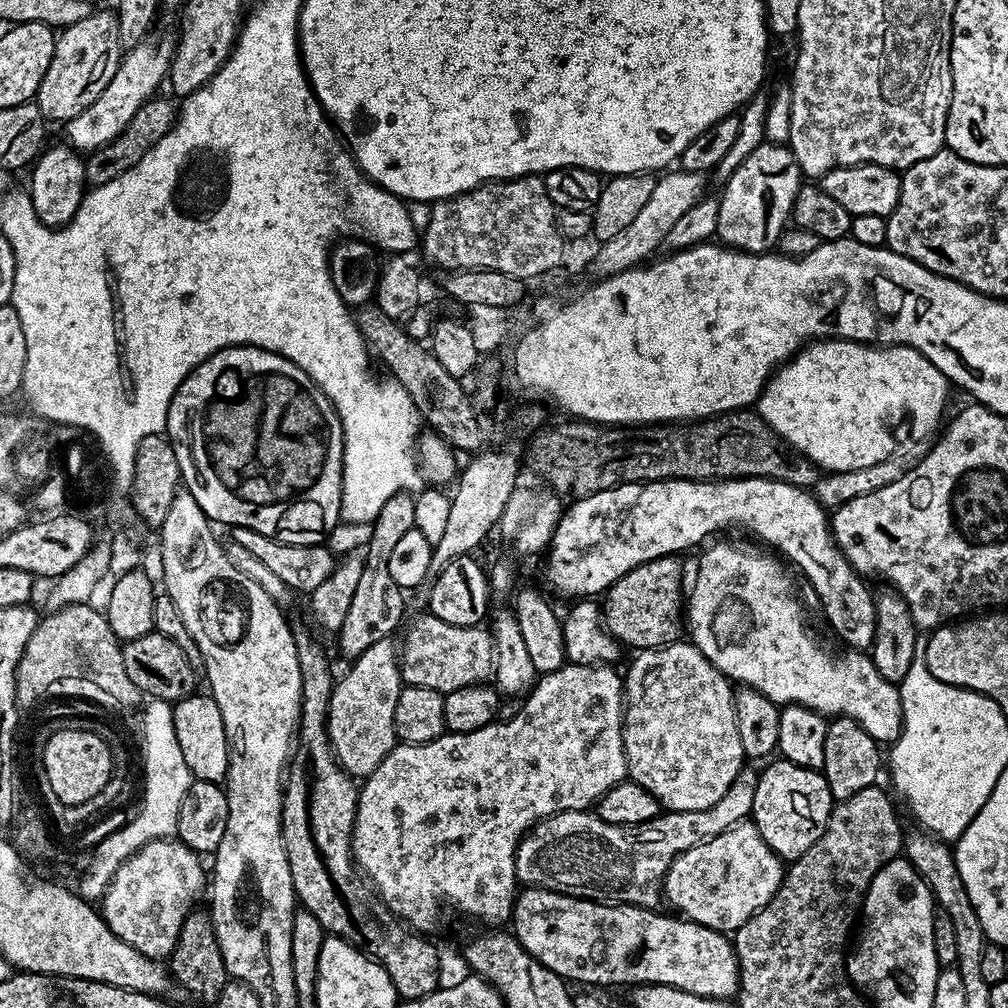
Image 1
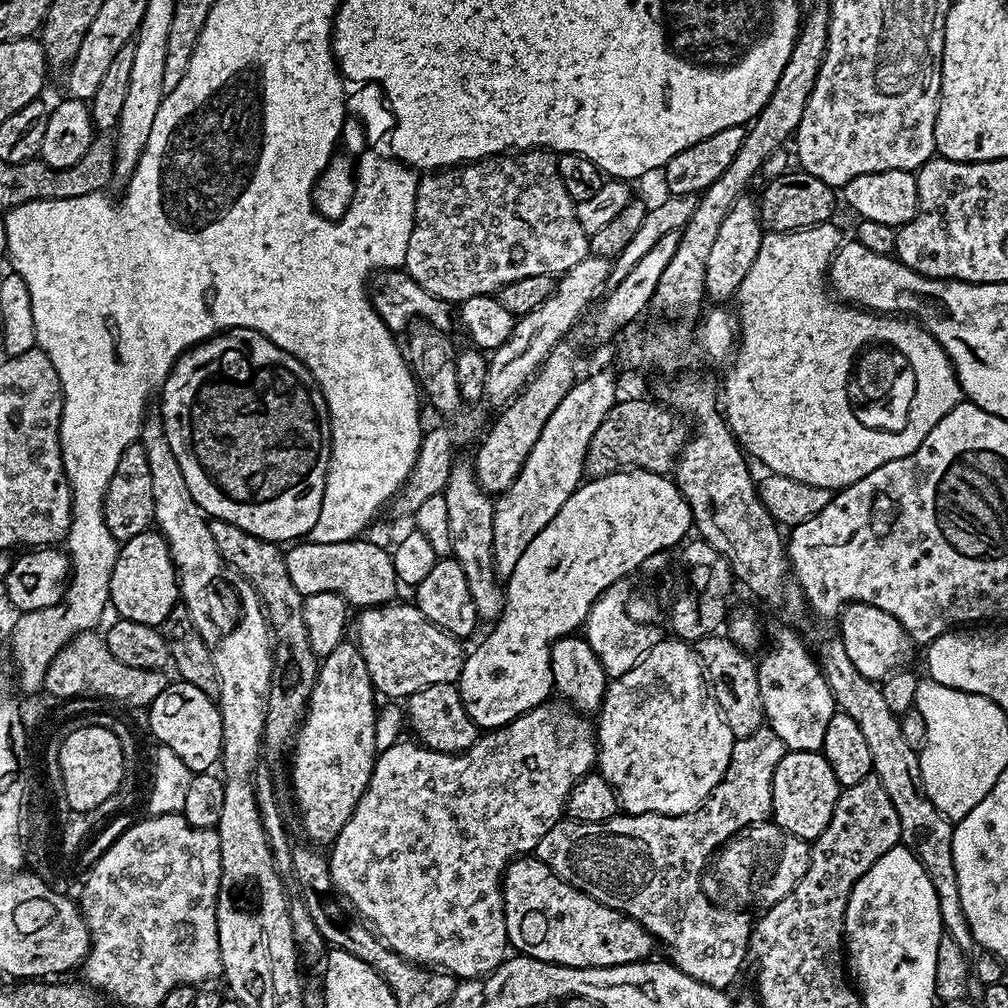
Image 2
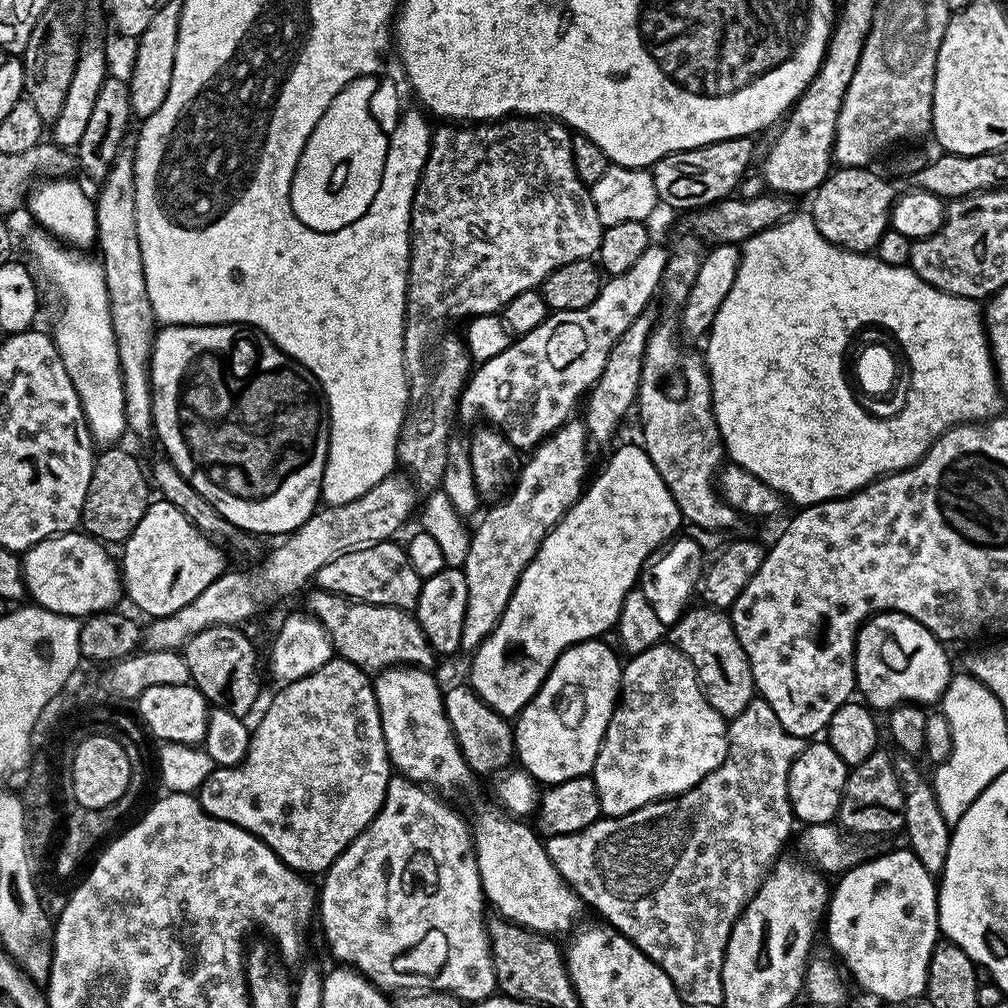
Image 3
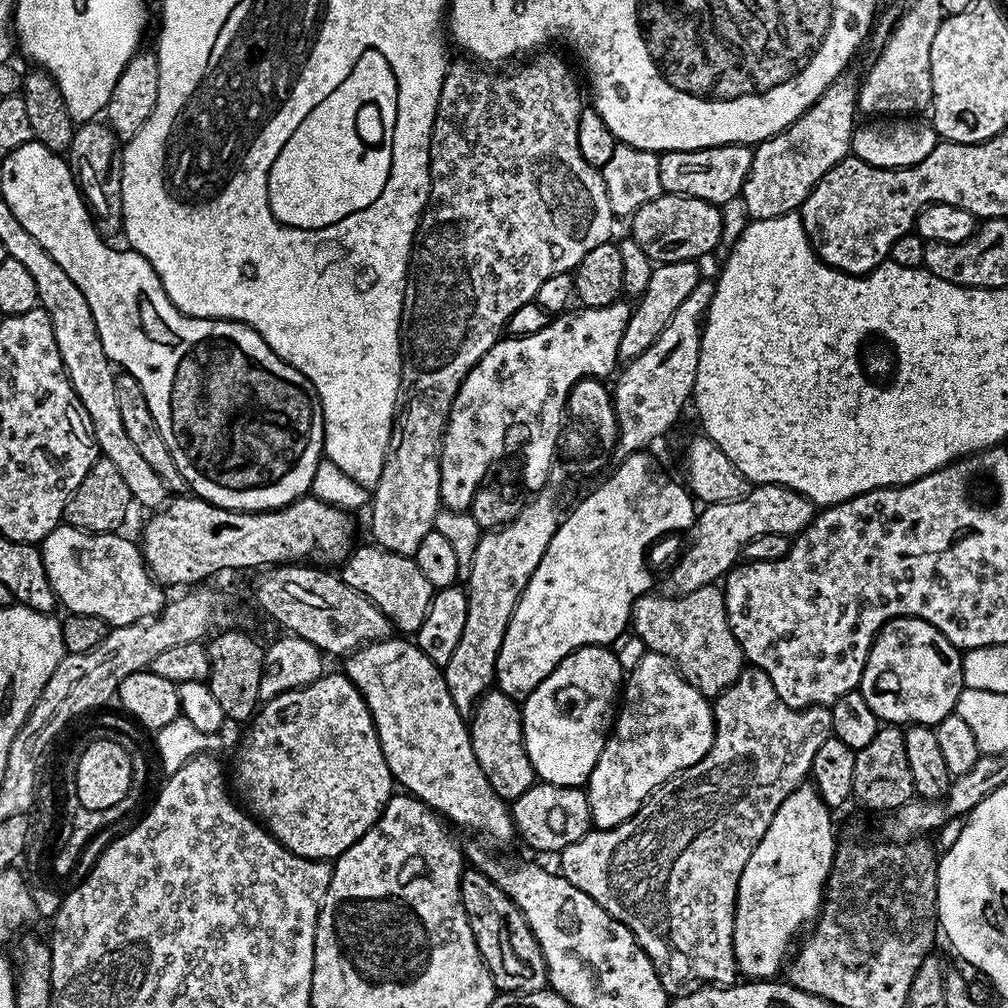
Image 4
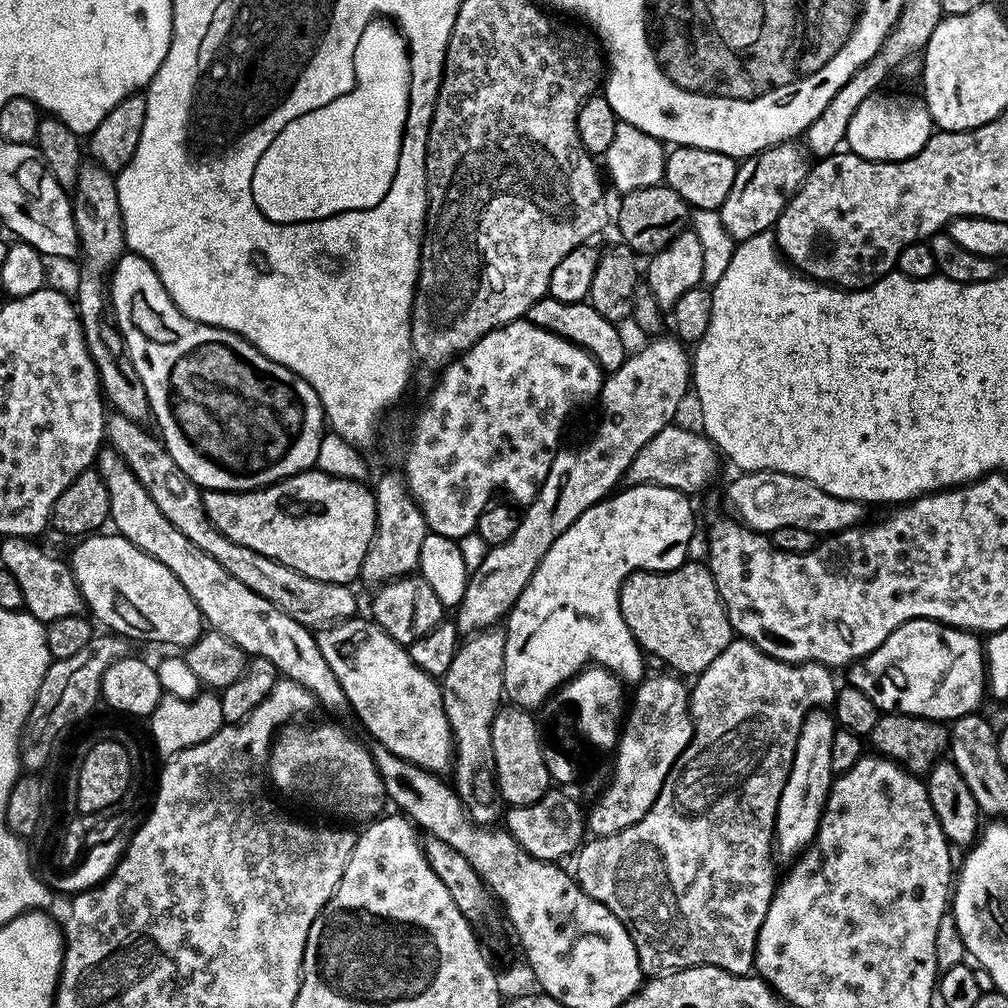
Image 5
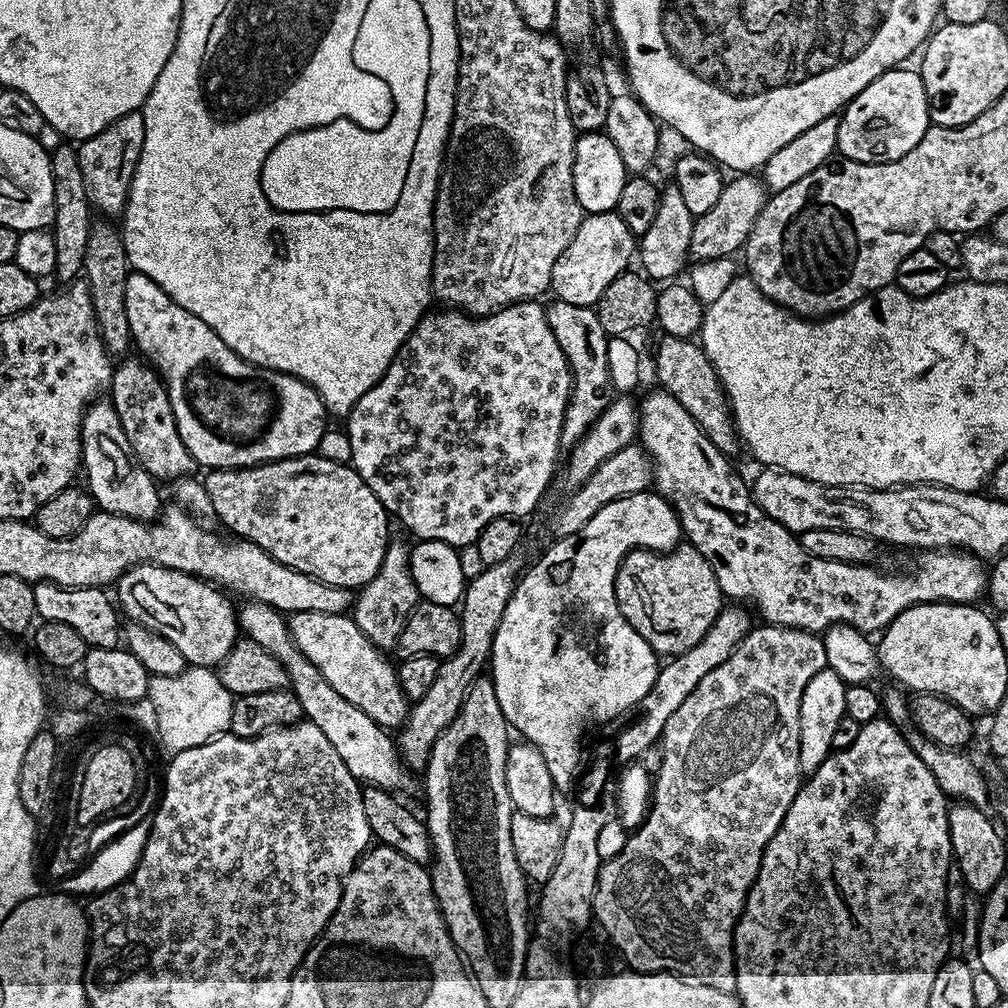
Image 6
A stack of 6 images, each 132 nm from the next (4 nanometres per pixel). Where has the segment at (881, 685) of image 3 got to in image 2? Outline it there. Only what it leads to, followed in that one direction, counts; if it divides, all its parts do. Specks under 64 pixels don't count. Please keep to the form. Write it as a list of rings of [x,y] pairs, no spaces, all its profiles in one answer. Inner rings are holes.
[[[851,603],[844,605],[839,617],[838,639],[844,644],[850,662],[858,666],[858,674],[873,682],[883,681],[890,673],[903,669],[912,660],[914,645],[908,631],[886,610],[878,610],[869,604]]]

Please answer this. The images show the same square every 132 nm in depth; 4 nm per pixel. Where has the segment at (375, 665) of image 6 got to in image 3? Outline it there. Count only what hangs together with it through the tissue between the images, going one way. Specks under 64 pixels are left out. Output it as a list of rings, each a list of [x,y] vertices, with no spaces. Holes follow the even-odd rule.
[[[393,666],[385,668],[375,677],[374,687],[378,710],[382,718],[382,734],[386,742],[388,759],[391,760],[393,769],[405,780],[414,780],[421,786],[439,790],[441,793],[456,792],[474,779],[474,773],[468,767],[466,758],[456,741],[456,735],[452,732],[450,722],[446,718],[444,692],[439,682],[431,676],[432,674],[427,668]],[[492,804],[478,805],[476,813],[470,816],[472,846],[476,849],[485,901],[491,907],[493,904],[503,919],[530,932],[539,932],[549,938],[559,937],[559,932],[571,933],[577,927],[576,919],[582,909],[580,895],[560,877],[537,829]]]

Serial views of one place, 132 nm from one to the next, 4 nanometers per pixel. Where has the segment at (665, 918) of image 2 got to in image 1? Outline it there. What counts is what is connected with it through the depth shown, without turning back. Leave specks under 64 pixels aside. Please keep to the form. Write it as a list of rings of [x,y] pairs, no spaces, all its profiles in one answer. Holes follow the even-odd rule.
[[[745,766],[738,774],[738,778],[734,778],[734,782],[730,786],[730,790],[726,790],[726,794],[714,806],[709,809],[698,810],[697,812],[669,812],[654,817],[650,822],[642,822],[641,824],[607,824],[602,822],[600,817],[593,814],[591,811],[583,812],[559,812],[553,816],[547,816],[545,820],[539,820],[529,832],[524,834],[524,839],[520,841],[516,848],[516,878],[521,885],[530,888],[548,888],[551,892],[561,892],[567,896],[581,896],[583,900],[598,900],[610,904],[635,904],[637,908],[651,908],[653,910],[661,907],[662,904],[662,885],[664,876],[668,872],[669,866],[677,856],[681,856],[686,850],[690,850],[696,844],[702,843],[704,840],[709,840],[711,836],[717,836],[727,830],[727,828],[735,828],[737,824],[747,821],[752,814],[754,806],[754,790],[758,786],[757,769],[752,769],[752,766]]]

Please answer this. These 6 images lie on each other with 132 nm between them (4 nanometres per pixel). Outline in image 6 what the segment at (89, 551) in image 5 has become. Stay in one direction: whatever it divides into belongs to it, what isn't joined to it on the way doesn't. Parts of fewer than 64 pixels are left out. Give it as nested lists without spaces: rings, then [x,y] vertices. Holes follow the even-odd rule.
[[[133,564],[114,585],[119,611],[172,642],[192,666],[218,666],[236,644],[238,612],[227,598],[219,587],[198,576],[157,564]]]

